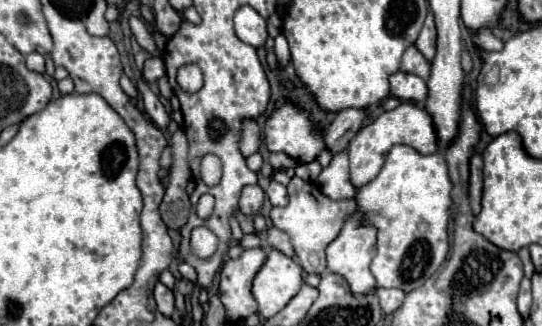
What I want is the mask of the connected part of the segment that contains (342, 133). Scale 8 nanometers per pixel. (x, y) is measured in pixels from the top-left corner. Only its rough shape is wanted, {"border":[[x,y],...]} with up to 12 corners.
{"border":[[344,109],[322,135],[330,155],[348,147],[366,113]]}

